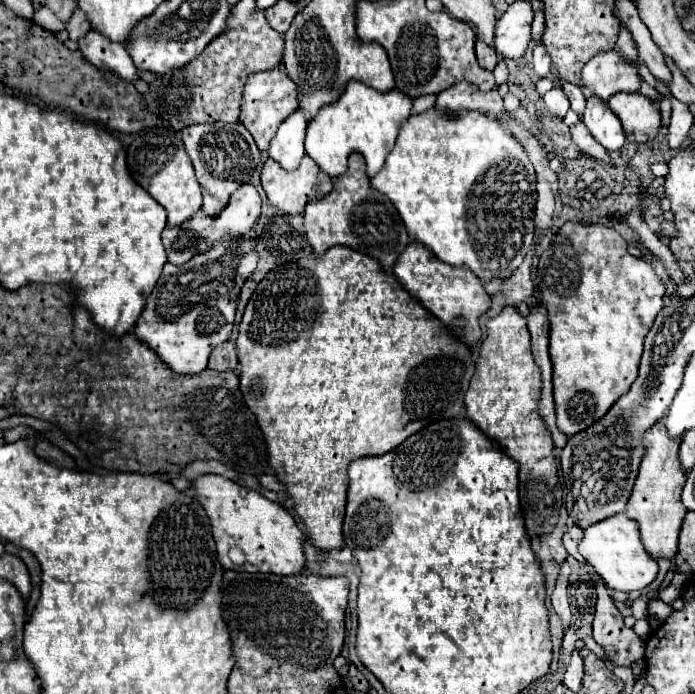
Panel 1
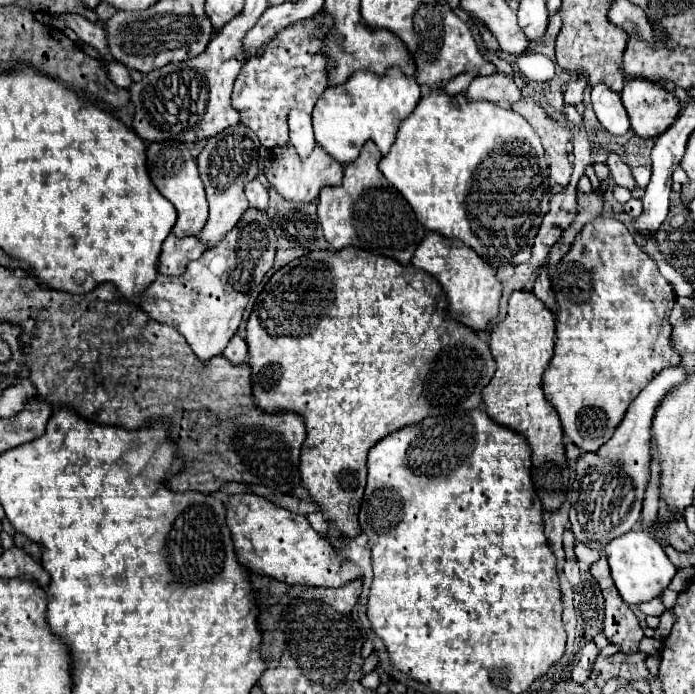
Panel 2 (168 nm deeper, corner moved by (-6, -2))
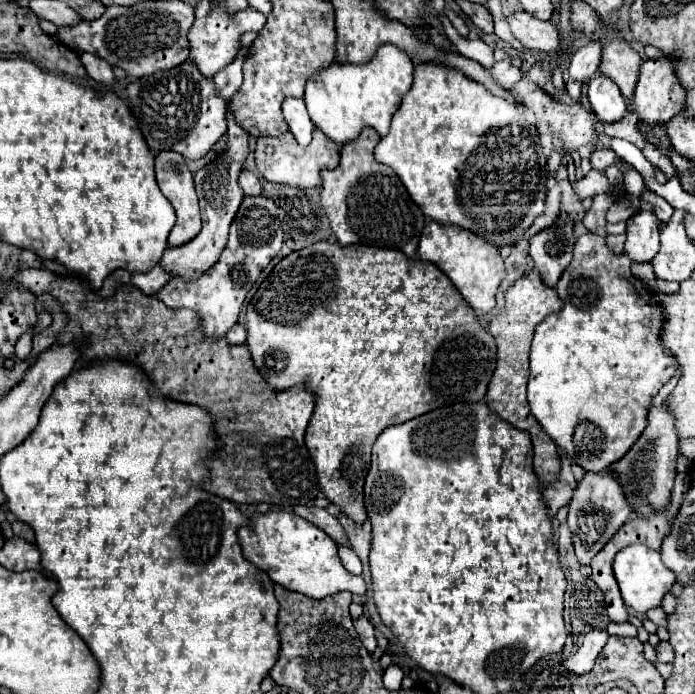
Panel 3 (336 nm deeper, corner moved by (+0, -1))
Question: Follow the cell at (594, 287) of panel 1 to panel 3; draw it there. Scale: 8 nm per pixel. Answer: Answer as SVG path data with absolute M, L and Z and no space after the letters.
M585 232L577 238L573 260L561 274L555 290L557 296L565 300L565 306L559 314L547 316L535 328L527 400L531 414L555 444L583 470L599 472L617 462L641 436L647 426L647 408L661 386L675 376L677 362L661 346L661 302L637 276L631 274L631 258L627 252L611 252L605 236Z

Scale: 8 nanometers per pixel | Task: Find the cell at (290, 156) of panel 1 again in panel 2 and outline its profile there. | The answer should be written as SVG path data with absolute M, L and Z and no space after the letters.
M291 111L289 113L289 137L291 137L291 143L295 145L299 157L301 159L309 157L309 153L317 145L315 137L313 137L309 113L305 113L305 111Z

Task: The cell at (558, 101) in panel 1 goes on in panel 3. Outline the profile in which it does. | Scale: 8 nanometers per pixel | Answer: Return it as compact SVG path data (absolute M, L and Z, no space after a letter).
M585 42L581 48L573 54L571 64L569 64L569 78L577 82L585 82L595 76L597 66L601 58L601 46L597 42Z

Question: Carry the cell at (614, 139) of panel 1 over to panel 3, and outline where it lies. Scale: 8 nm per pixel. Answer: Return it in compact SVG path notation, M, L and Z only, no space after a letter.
M595 74L589 82L589 102L601 122L619 122L627 114L627 104L617 84L603 74Z

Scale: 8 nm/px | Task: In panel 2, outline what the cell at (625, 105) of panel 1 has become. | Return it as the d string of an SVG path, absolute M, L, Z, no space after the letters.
M629 79L621 93L631 127L639 137L657 137L667 131L679 115L679 99L661 83Z

